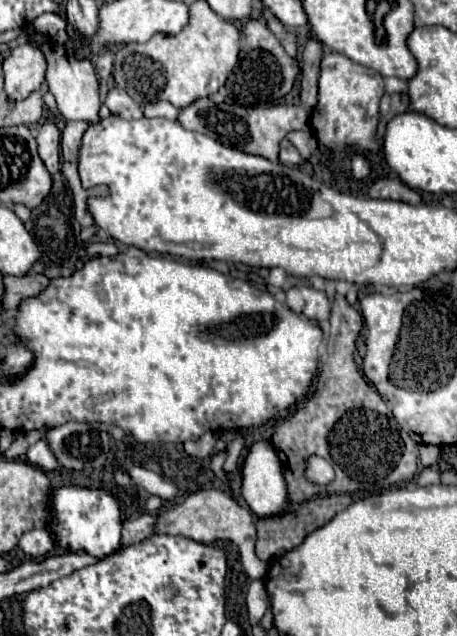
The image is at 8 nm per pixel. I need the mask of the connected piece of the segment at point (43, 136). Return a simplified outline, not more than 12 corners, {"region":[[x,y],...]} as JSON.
{"region":[[42,124],[38,154],[50,174],[60,172],[60,130]]}

